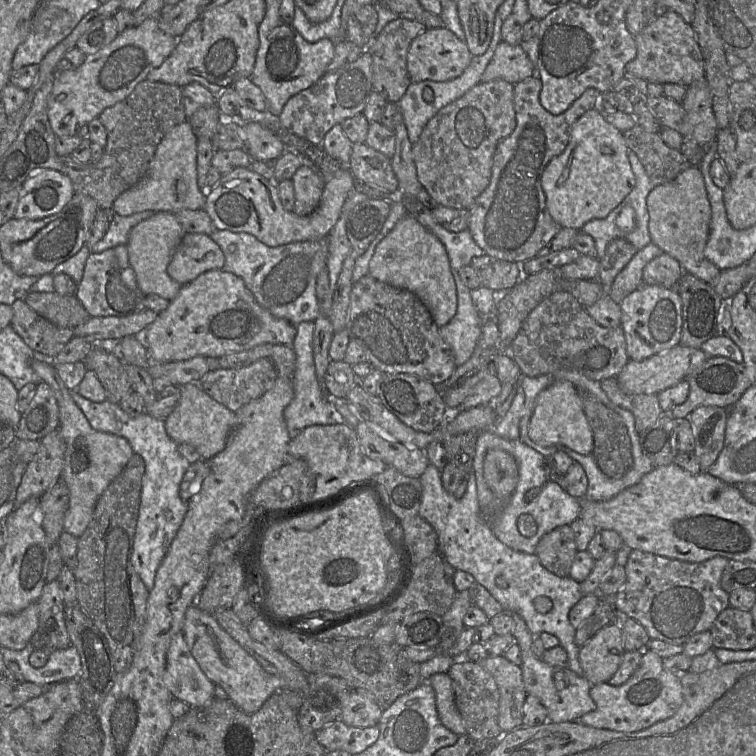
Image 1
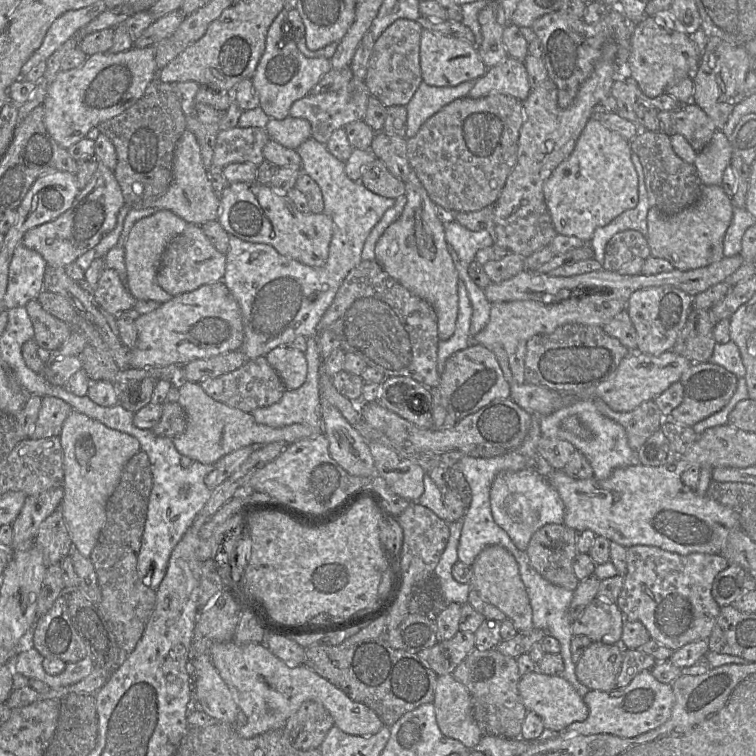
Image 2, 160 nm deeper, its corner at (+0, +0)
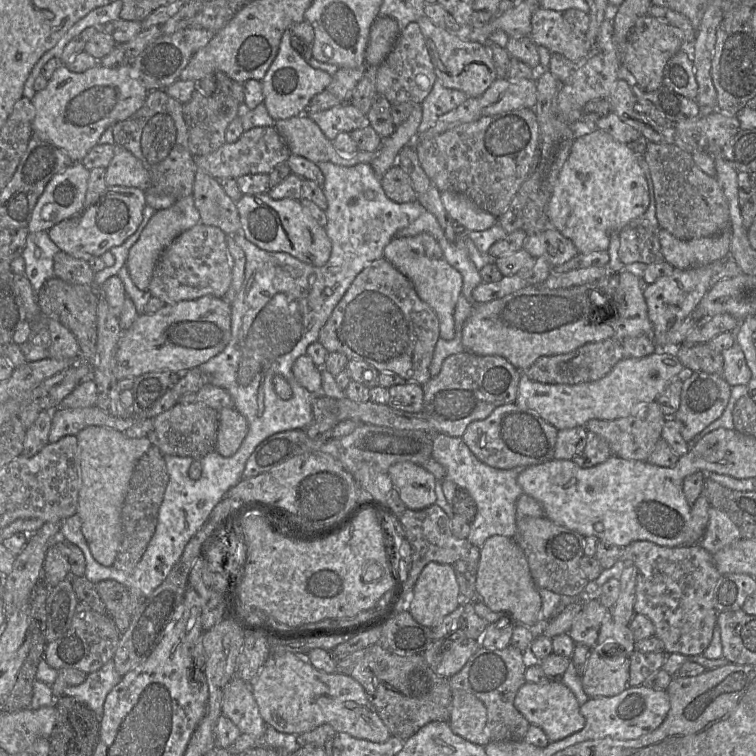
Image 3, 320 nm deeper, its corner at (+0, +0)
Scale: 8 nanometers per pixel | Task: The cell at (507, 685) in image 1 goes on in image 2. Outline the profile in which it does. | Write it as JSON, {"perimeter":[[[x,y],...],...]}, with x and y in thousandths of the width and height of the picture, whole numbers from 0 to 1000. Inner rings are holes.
{"perimeter":[[[656,857],[626,861],[603,882],[599,896],[608,901],[626,923],[643,939],[643,971],[667,976],[688,976],[690,958],[698,942],[689,927],[685,903],[689,898],[683,870],[661,864]]]}

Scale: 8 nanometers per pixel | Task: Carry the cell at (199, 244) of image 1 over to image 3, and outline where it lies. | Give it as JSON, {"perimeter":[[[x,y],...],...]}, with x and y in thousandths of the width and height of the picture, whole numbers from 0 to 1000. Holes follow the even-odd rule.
{"perimeter":[[[263,295],[233,313],[213,336],[197,377],[201,393],[218,402],[253,398],[269,392],[296,394],[307,372],[307,341],[299,310],[284,299]]]}

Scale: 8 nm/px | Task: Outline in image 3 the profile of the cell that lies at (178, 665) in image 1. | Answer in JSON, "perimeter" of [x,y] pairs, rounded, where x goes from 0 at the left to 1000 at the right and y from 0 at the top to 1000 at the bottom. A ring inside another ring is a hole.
{"perimeter":[[[308,896],[295,911],[294,946],[303,950],[319,967],[339,976],[347,976],[352,967],[341,933],[333,917],[332,905]]]}

